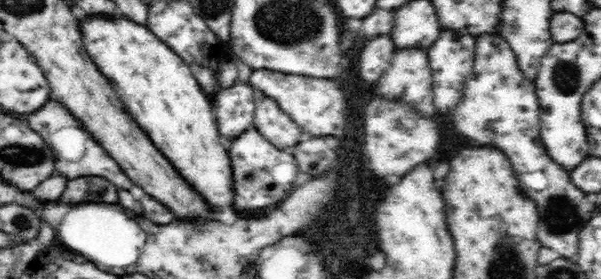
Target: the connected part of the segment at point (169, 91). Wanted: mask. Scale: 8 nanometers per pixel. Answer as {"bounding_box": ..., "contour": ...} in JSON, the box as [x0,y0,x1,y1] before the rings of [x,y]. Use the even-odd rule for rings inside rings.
{"bounding_box":[82,17,235,210],"contour":[[[101,17],[89,19],[83,25],[82,40],[126,110],[180,176],[203,195],[211,210],[235,208],[233,166],[226,142],[218,130],[211,100],[188,65],[149,33],[145,24],[141,27],[131,20],[107,21]]]}

